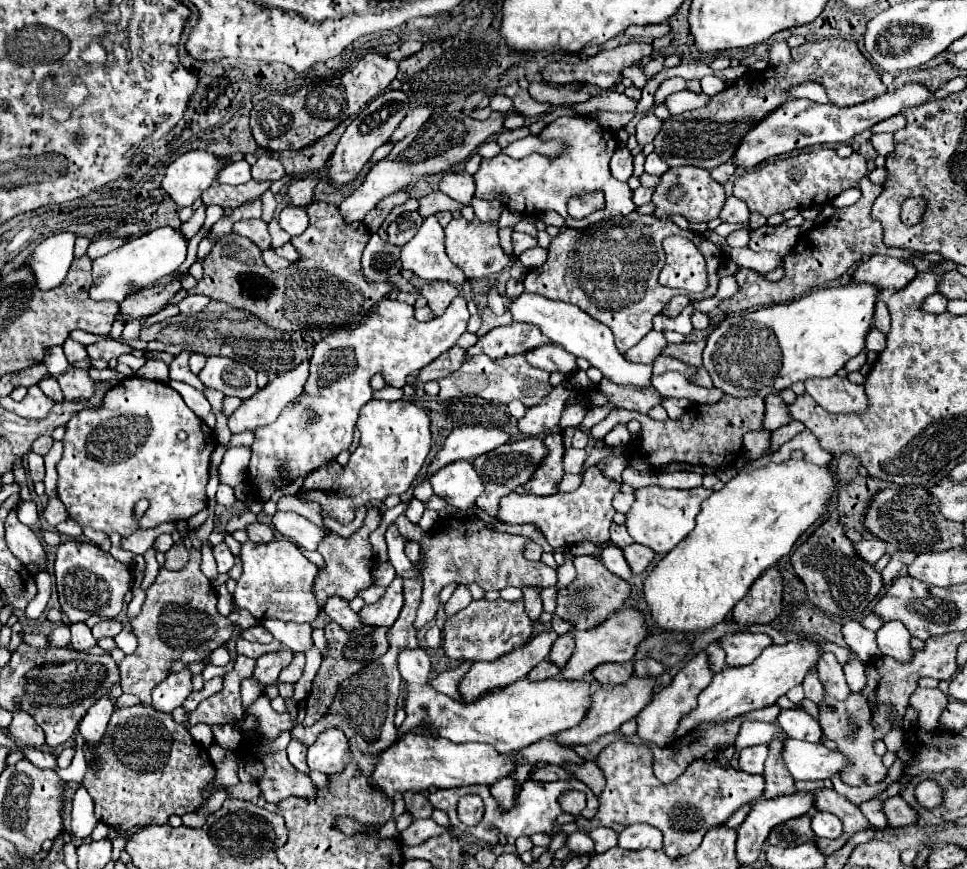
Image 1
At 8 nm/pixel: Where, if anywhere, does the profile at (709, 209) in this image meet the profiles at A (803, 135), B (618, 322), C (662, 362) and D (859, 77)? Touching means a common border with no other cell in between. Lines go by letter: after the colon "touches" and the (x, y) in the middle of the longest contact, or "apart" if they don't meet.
A: apart
B: touches (660, 218)
C: apart
D: touches (691, 165)

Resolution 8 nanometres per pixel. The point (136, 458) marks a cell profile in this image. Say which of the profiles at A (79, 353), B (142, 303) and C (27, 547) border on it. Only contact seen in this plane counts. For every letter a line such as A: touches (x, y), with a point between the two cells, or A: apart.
A: apart
B: apart
C: apart

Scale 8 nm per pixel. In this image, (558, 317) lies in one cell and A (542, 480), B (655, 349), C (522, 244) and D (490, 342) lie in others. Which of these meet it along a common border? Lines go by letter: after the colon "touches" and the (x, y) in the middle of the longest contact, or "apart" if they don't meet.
A: apart
B: touches (635, 362)
C: apart
D: touches (537, 326)

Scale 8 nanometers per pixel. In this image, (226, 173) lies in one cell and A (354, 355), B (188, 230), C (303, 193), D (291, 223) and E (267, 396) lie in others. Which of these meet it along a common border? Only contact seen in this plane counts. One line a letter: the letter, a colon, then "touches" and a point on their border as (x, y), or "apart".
A: apart
B: apart
C: apart
D: apart
E: apart

